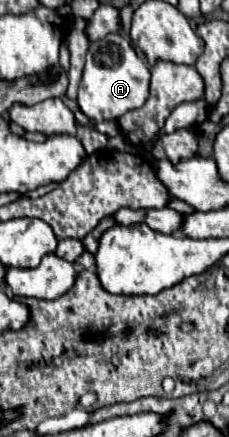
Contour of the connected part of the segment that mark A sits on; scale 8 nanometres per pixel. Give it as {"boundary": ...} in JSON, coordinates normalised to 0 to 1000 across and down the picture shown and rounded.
{"boundary":[[[467,78],[397,101],[345,197],[336,238],[406,275],[520,275],[563,252],[598,252],[651,220],[651,146],[598,128],[572,96],[528,78]]]}

